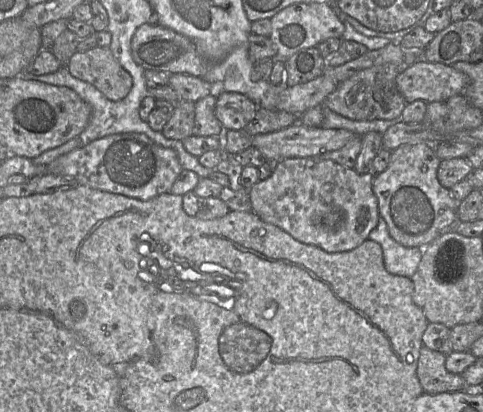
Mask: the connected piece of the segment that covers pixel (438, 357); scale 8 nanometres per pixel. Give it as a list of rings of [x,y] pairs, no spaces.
[[[424,345],[421,347],[416,375],[424,392],[437,394],[464,391],[467,384],[462,375],[451,373],[445,367],[447,355]]]

